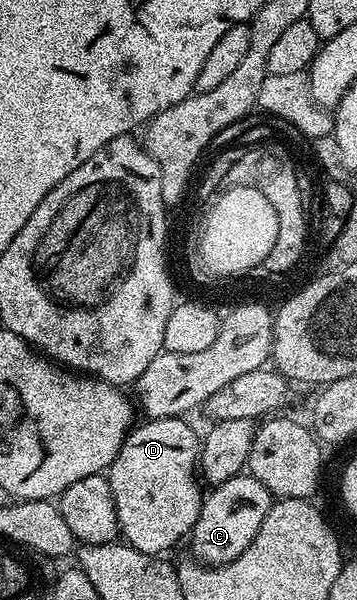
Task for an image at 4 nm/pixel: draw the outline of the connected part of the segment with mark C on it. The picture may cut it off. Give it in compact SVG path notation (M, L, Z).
M250 475L229 479L214 486L210 492L203 498L199 518L189 537L191 549L196 553L192 554L207 567L224 565L237 559L237 555L241 555L241 551L253 543L257 531L261 531L261 523L265 523L265 515L269 515L273 504L270 491Z

